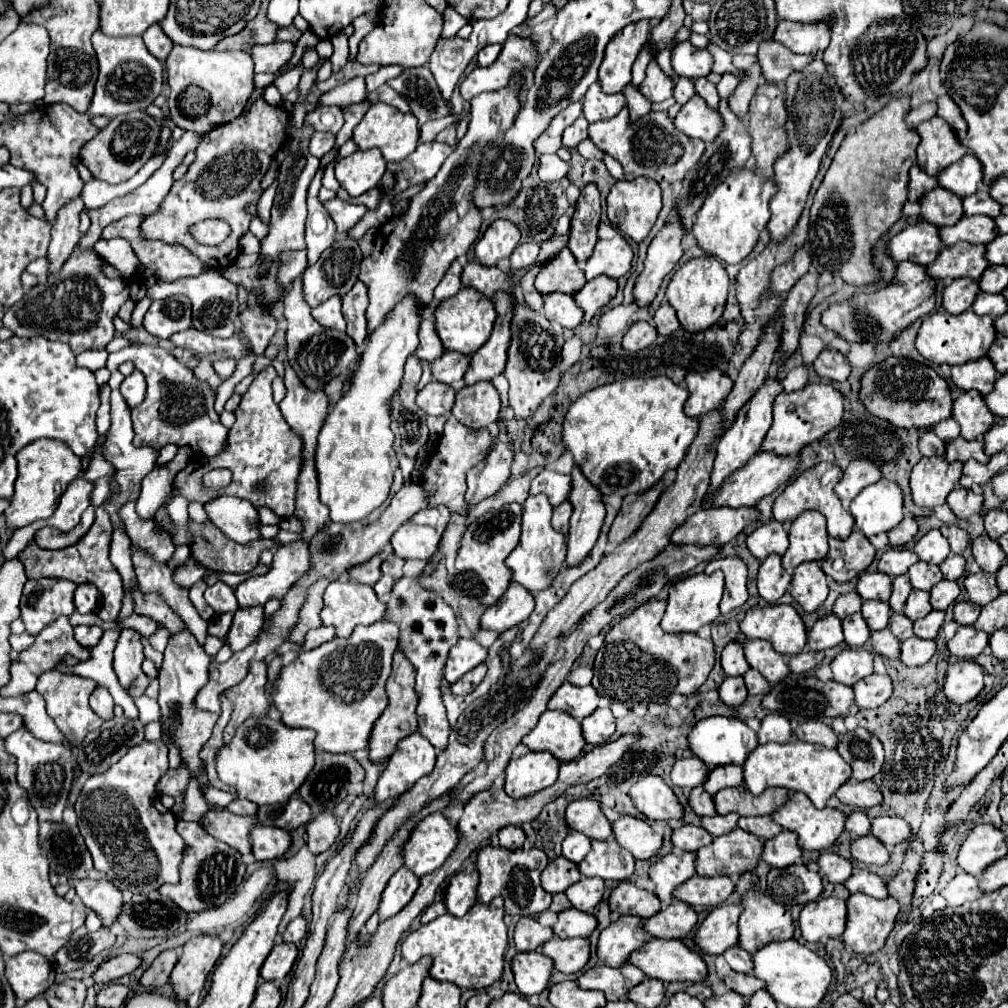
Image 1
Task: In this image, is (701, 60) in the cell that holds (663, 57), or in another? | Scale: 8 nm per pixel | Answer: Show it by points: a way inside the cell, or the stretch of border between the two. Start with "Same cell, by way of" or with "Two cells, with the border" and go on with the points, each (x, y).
Two cells, with the border (677, 43), (676, 48), (672, 51), (671, 54), (671, 66), (672, 69), (674, 69), (674, 73), (677, 75), (677, 78)

